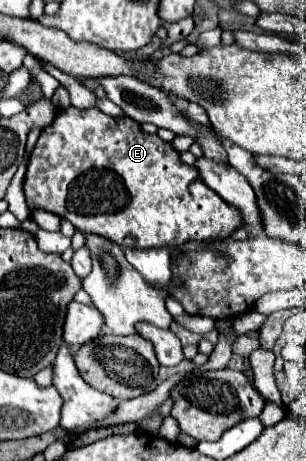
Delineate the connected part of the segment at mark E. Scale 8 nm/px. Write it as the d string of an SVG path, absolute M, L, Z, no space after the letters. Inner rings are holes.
M97 107L57 109L53 123L41 131L35 143L27 163L23 193L29 211L43 209L55 213L71 221L77 231L101 235L123 249L177 247L185 241L227 239L243 225L239 211L209 189L199 171L179 159L171 143L165 143L159 135L145 133L141 125L129 117L111 117Z

